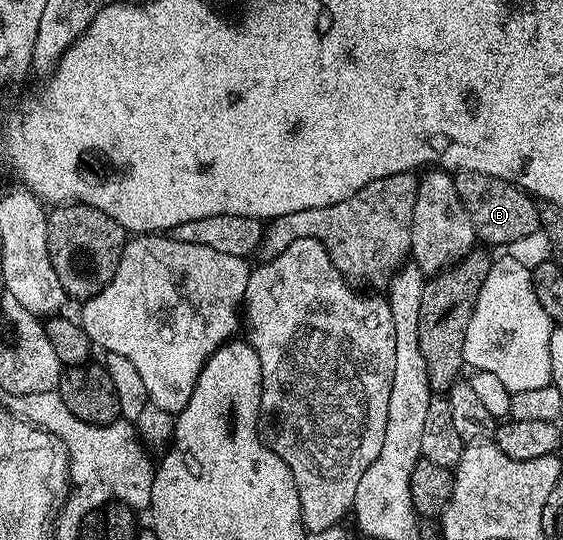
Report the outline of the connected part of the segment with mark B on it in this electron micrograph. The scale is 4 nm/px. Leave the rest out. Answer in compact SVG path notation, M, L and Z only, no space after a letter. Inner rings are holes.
M476 171L454 172L457 195L469 213L469 221L473 221L475 234L487 243L509 243L540 230L540 204L532 196L513 185L509 181L501 181L501 177Z

